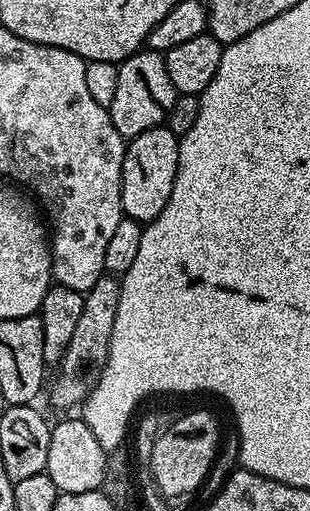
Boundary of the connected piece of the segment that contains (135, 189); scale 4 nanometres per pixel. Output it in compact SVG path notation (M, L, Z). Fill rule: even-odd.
M158 127L135 135L125 146L121 168L121 211L124 216L142 223L156 219L171 199L179 167L179 138L168 127Z

